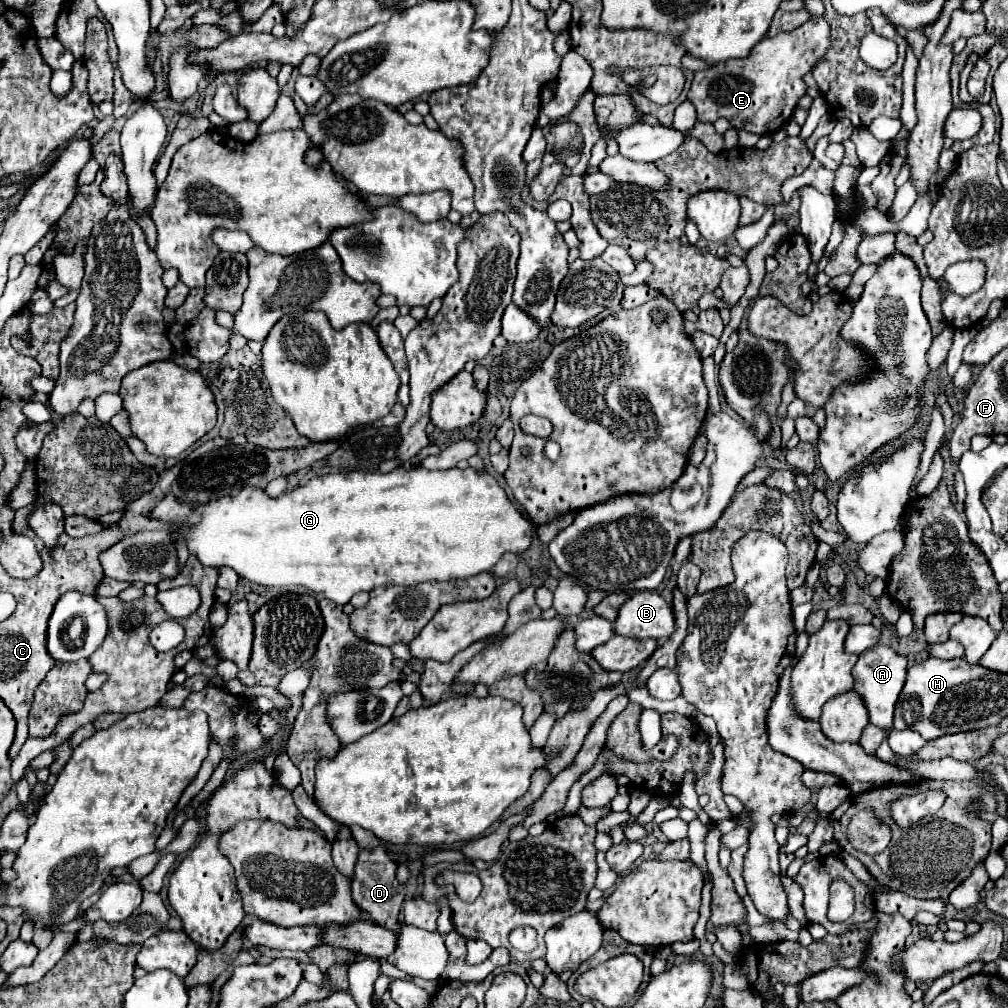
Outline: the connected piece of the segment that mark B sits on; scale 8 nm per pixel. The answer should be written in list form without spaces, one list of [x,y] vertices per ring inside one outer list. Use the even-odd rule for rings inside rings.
[[[655,591],[635,593],[619,609],[615,633],[633,639],[669,639],[675,633],[673,607]]]

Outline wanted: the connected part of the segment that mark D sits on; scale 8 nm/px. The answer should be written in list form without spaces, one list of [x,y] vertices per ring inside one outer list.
[[[377,845],[373,849],[363,849],[357,859],[357,879],[353,877],[351,889],[353,889],[355,903],[359,903],[359,907],[365,913],[369,913],[375,923],[379,923],[387,929],[393,929],[397,933],[403,927],[403,923],[399,921],[399,909],[403,905],[407,887],[397,881],[395,869],[397,869],[397,865],[393,863],[393,859],[387,855],[387,851],[381,845]]]

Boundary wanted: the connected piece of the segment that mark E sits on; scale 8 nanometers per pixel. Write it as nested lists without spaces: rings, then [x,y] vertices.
[[[813,15],[793,31],[765,37],[751,49],[747,59],[731,59],[697,71],[687,99],[695,105],[701,123],[715,123],[719,117],[725,117],[737,131],[773,135],[793,117],[793,109],[807,89],[803,77],[825,55],[829,45],[829,23]]]

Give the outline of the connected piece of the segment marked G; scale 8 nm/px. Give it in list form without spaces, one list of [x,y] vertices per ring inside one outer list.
[[[395,467],[391,473],[363,473],[363,471],[351,471],[351,473],[337,473],[337,475],[323,475],[323,477],[313,477],[307,485],[297,487],[293,491],[285,491],[283,495],[279,495],[277,499],[271,499],[265,495],[263,489],[255,489],[255,487],[245,487],[237,497],[227,497],[227,499],[219,499],[215,503],[209,505],[187,505],[181,501],[175,501],[173,495],[167,495],[153,511],[153,517],[163,519],[163,521],[175,521],[179,523],[179,529],[175,529],[171,533],[173,539],[177,539],[181,533],[187,539],[187,547],[191,553],[195,553],[199,557],[199,561],[203,565],[209,567],[233,567],[241,577],[259,583],[259,585],[267,585],[267,587],[277,587],[277,585],[303,585],[309,591],[327,597],[333,603],[345,605],[355,593],[359,591],[371,591],[379,585],[401,585],[401,587],[411,587],[423,581],[453,581],[453,579],[469,579],[473,575],[479,575],[483,571],[493,571],[493,567],[497,565],[497,561],[505,555],[505,553],[513,553],[513,555],[523,555],[531,543],[533,543],[533,533],[535,533],[535,525],[517,511],[517,507],[507,499],[503,487],[497,483],[497,479],[489,473],[489,471],[477,471],[473,467],[467,469],[447,469],[447,471],[427,471],[423,467],[413,467],[413,469],[403,469],[403,467]]]

